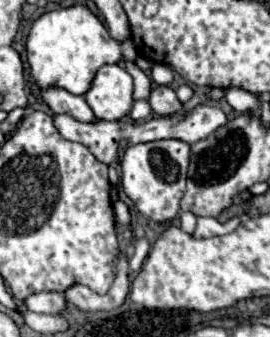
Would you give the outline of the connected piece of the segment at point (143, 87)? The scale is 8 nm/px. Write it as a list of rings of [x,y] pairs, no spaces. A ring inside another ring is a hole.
[[[125,64],[125,70],[133,76],[135,80],[135,88],[133,88],[133,100],[147,100],[149,92],[151,92],[151,78],[137,68],[135,64]]]

